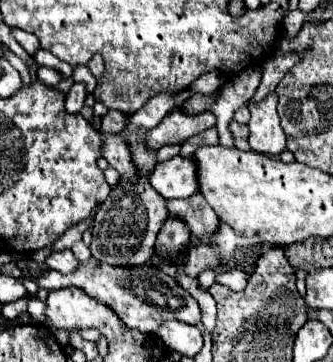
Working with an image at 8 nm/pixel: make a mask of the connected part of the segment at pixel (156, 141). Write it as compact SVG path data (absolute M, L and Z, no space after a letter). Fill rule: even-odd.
M173 110L161 120L161 124L157 128L147 132L145 146L147 146L147 150L149 148L157 150L165 144L181 144L189 136L195 136L195 134L199 134L207 128L214 127L215 124L216 117L211 111L187 116L179 110Z

